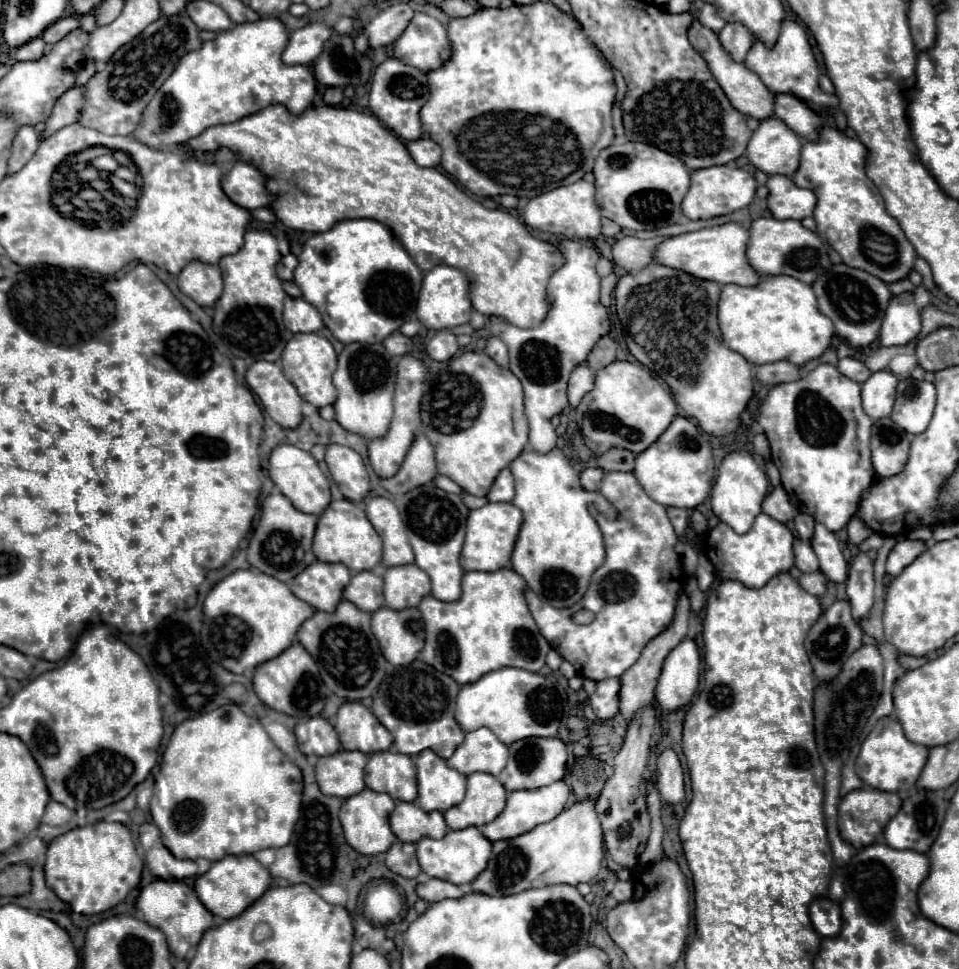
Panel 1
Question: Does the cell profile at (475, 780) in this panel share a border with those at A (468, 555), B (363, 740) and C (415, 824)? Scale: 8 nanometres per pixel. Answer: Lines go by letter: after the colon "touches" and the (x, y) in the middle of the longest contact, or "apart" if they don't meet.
A: apart
B: apart
C: touches (444, 820)

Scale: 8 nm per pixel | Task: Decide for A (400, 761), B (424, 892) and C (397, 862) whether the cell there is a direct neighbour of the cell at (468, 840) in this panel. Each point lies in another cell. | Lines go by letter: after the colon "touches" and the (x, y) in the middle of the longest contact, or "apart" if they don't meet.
A: apart
B: touches (448, 880)
C: touches (418, 859)

